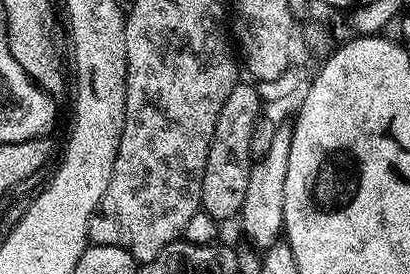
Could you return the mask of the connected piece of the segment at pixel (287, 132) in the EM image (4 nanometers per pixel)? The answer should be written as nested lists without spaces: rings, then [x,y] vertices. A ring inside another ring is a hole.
[[[278,124],[267,153],[249,168],[247,190],[238,217],[241,220],[244,238],[252,248],[259,251],[264,251],[277,243],[284,232],[283,183],[287,177],[287,160],[290,157],[292,136],[293,128],[290,124]]]

